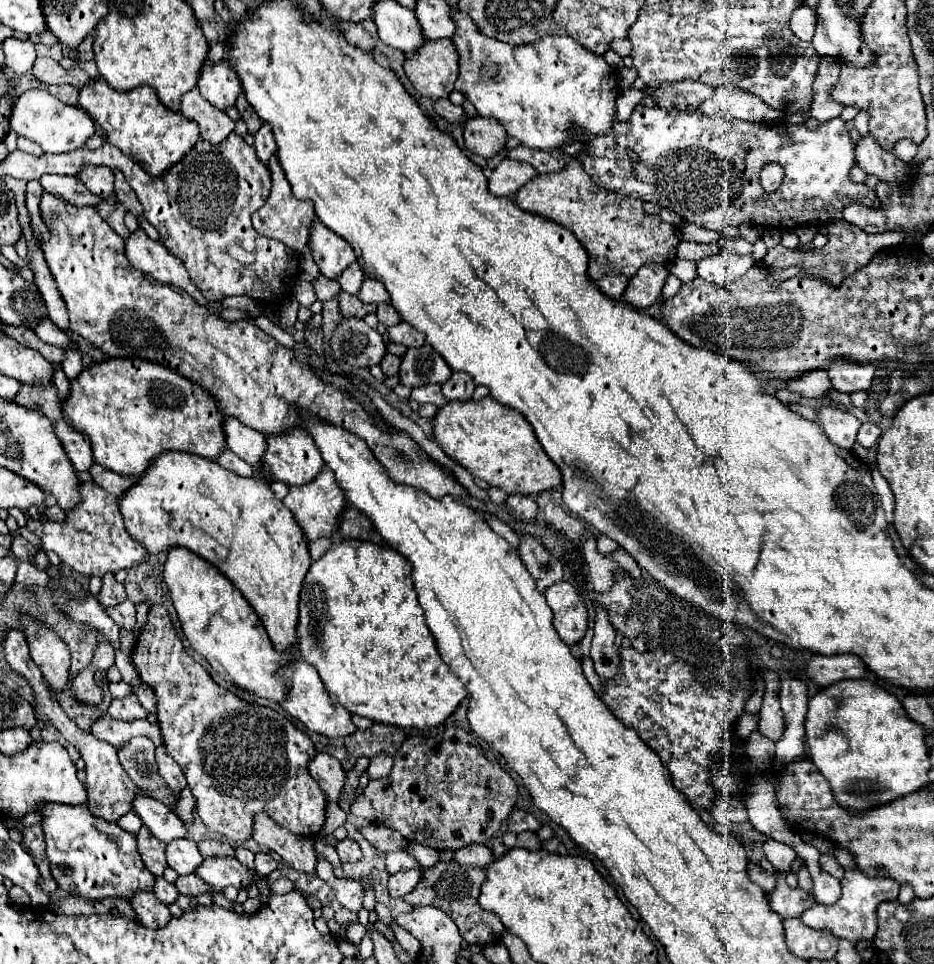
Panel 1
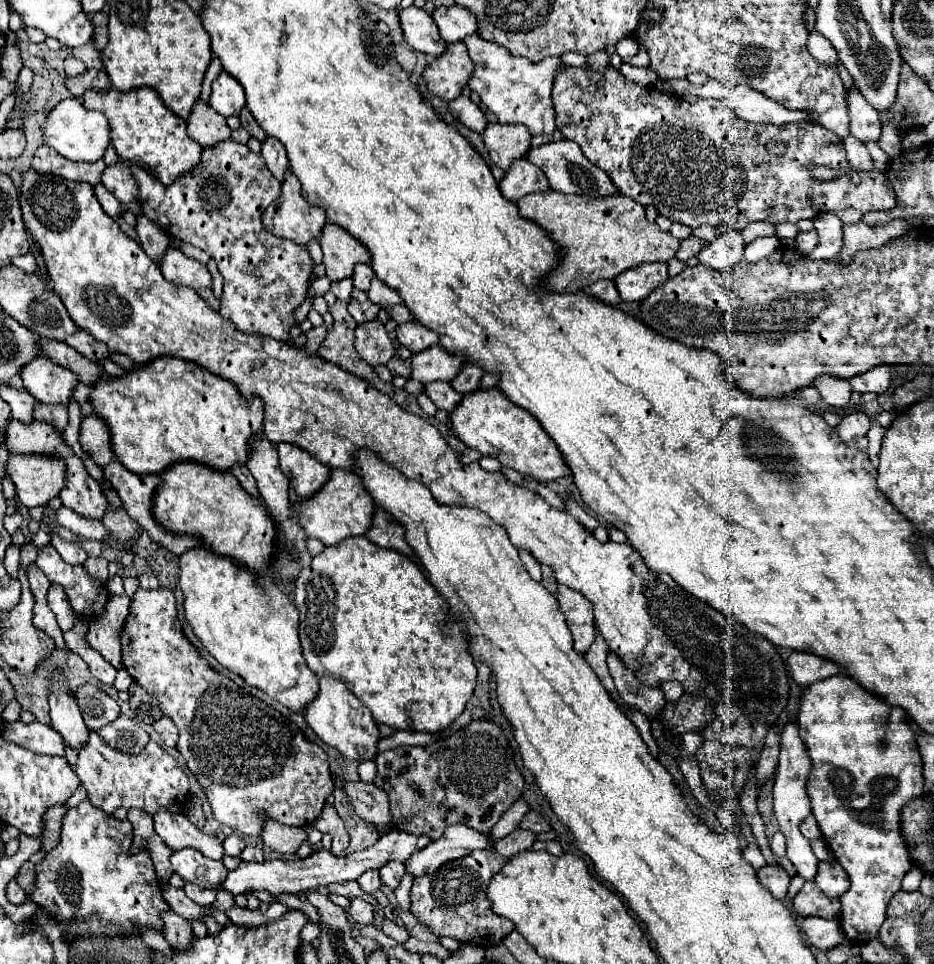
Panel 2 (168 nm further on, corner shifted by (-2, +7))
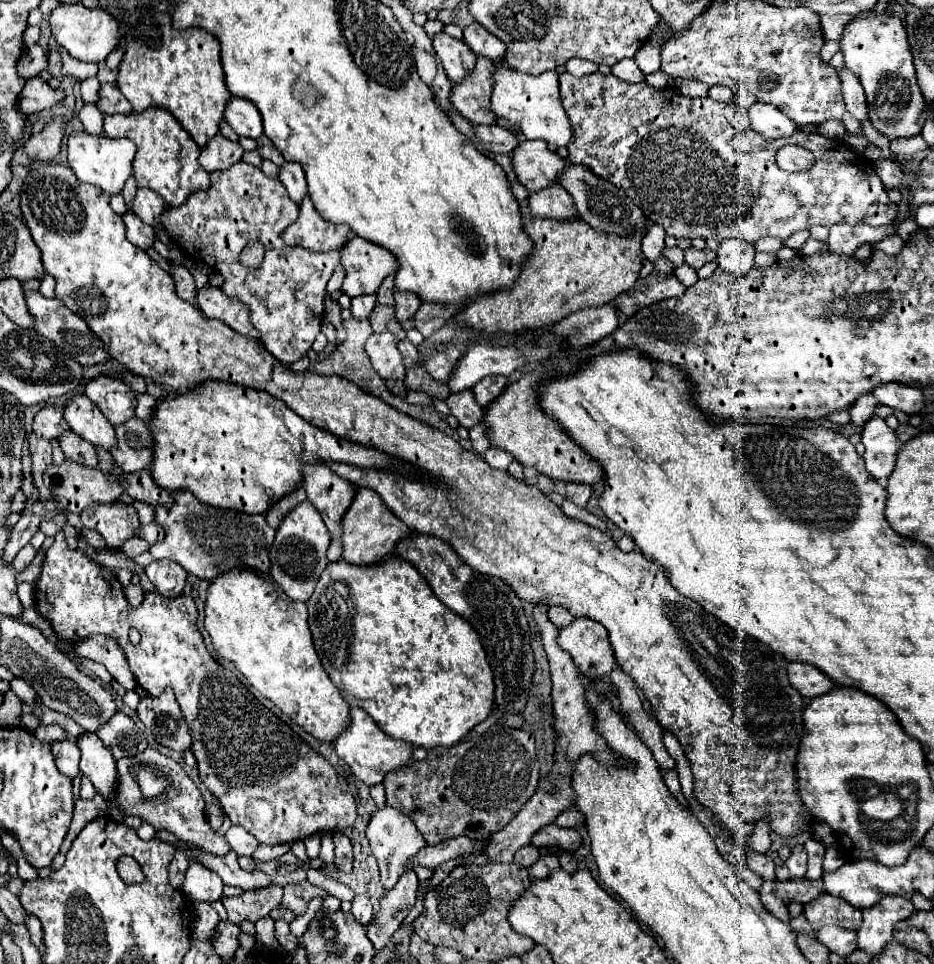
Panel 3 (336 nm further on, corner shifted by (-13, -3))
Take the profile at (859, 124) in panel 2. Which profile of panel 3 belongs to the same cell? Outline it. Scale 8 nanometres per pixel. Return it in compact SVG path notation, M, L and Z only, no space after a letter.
M841 69L841 71L839 71L839 77L841 77L841 91L843 91L843 99L845 99L847 111L849 111L859 123L869 121L869 117L867 117L865 91L863 91L859 79L855 77L855 73L851 73L849 69Z

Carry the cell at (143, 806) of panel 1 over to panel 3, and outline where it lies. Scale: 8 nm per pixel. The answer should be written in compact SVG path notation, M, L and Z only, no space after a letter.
M193 845L193 849L195 849L195 853L199 853L199 861L207 869L215 871L225 881L225 885L235 885L235 887L241 887L245 891L245 889L265 887L265 885L271 883L271 879L261 871L253 871L253 873L243 871L237 863L237 853L235 851L231 851L223 857L215 857L215 853L207 853L203 849L197 849L195 845Z

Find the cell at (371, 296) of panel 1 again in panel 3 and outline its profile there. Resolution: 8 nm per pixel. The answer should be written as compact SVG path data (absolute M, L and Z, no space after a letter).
M395 291L395 317L399 323L411 319L415 315L415 311L419 309L419 305L421 305L421 301L417 295Z

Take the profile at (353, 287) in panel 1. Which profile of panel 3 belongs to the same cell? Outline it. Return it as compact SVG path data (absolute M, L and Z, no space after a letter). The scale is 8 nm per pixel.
M389 275L385 281L383 281L383 285L379 287L379 291L377 291L377 301L381 303L381 305L393 305L393 291L395 291L395 275Z

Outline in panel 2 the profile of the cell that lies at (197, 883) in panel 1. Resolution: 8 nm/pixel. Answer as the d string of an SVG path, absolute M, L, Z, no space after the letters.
M186 883L186 885L184 885L184 893L186 893L194 903L198 903L198 905L202 905L202 907L210 907L210 905L214 903L214 899L216 899L218 889L208 891L208 889L196 887L194 883Z

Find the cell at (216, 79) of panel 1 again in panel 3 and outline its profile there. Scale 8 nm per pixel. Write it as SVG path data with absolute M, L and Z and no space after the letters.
M231 97L223 117L241 137L257 139L263 133L259 111L255 109L255 105L251 105L251 101L243 101L241 97Z

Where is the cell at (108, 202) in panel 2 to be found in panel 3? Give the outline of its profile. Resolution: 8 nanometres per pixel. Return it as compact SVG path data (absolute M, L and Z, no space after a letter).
M127 211L123 217L123 223L125 223L125 229L127 229L127 239L141 247L141 249L147 249L153 245L153 227L143 223L133 211Z

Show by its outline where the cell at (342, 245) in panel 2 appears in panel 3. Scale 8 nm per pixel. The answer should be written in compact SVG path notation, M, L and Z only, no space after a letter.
M357 235L351 237L341 249L341 265L345 269L341 289L349 297L373 295L381 281L397 271L397 261L387 249Z

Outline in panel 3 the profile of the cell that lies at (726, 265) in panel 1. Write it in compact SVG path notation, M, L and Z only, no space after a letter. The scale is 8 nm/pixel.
M723 239L717 249L717 263L733 275L743 275L753 267L755 247L743 239Z

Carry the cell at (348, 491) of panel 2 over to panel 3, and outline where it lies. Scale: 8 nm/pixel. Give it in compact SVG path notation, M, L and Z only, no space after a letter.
M357 489L349 511L341 519L341 543L343 543L343 559L355 565L371 565L383 561L393 549L395 543L409 535L409 527L397 519L381 501L381 497L371 489Z

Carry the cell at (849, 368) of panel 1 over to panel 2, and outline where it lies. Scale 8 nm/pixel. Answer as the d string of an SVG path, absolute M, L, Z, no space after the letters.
M880 365L880 367L874 367L872 371L864 373L864 375L856 375L850 379L852 383L852 389L858 391L858 393L876 393L876 395L882 395L888 391L890 387L890 381L892 381L892 373L886 365Z

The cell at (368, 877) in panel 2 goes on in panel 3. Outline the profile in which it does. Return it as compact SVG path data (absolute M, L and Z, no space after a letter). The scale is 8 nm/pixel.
M389 805L377 809L371 815L371 821L367 825L367 839L369 839L373 855L377 857L377 863L381 869L381 887L385 891L389 891L397 883L397 879L405 871L405 865L409 863L409 859L425 845L425 839L417 831L415 823L405 813L399 813L399 809L389 807Z

